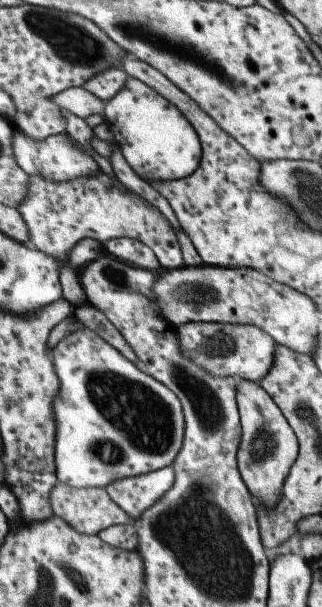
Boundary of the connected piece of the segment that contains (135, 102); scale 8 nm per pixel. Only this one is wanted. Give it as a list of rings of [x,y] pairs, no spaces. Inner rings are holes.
[[[129,79],[107,102],[105,117],[126,162],[143,180],[167,182],[192,177],[202,164],[202,140],[187,116],[175,103],[139,79]]]

